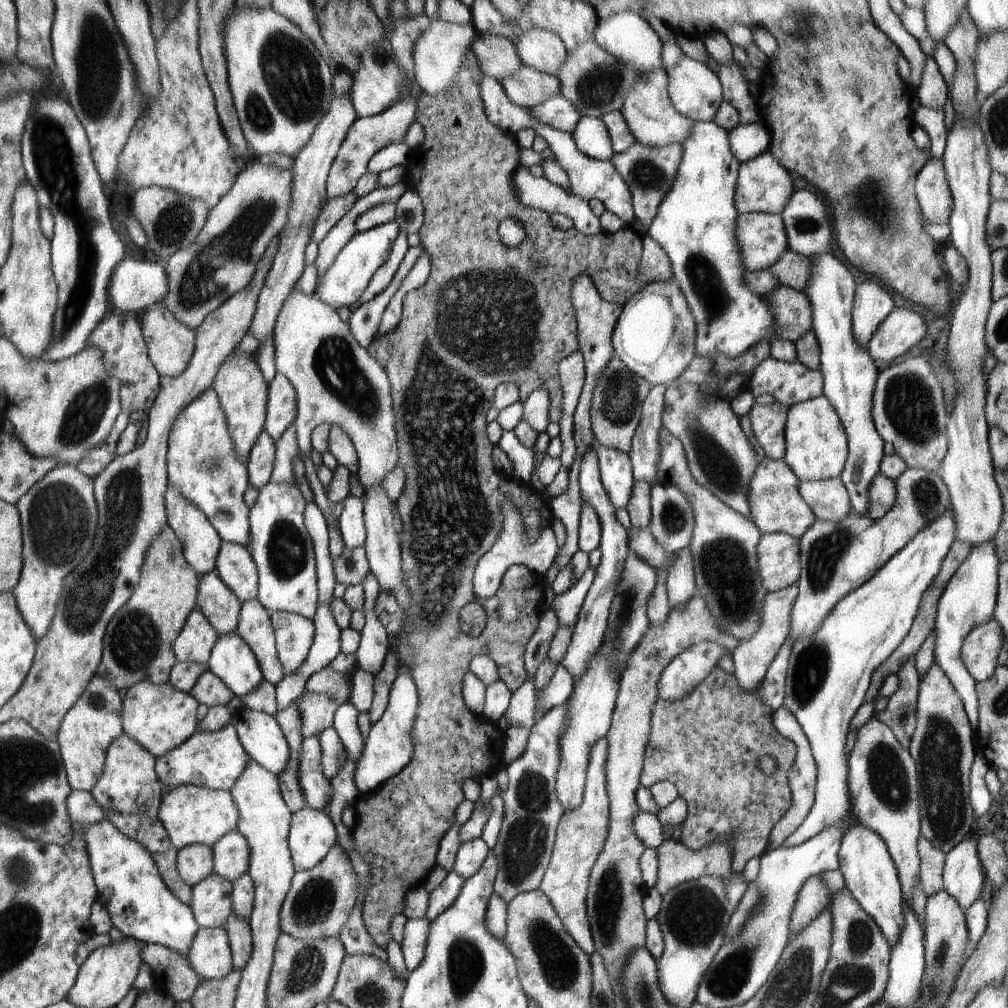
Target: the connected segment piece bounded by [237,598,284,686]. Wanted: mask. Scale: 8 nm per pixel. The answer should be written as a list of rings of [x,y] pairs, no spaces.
[[[256,598],[242,603],[240,613],[237,634],[257,658],[264,679],[274,686],[278,685],[284,674],[277,654],[270,612]]]

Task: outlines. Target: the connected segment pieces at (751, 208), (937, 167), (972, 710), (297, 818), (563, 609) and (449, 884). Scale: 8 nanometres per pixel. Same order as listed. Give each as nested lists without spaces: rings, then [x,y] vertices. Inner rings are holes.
[[[762,154],[749,162],[740,164],[737,188],[735,189],[735,206],[738,213],[771,213],[780,215],[788,205],[793,188],[793,174],[784,169],[771,156]]]
[[[931,160],[918,172],[915,194],[921,216],[930,224],[949,223],[953,197],[942,161]]]
[[[987,539],[971,549],[970,555],[962,562],[939,599],[933,632],[935,633],[935,662],[948,676],[961,699],[971,729],[974,746],[979,730],[978,700],[975,679],[969,674],[961,660],[960,648],[964,638],[979,625],[994,619],[997,606],[997,587],[1001,560],[992,539]]]
[[[305,807],[291,814],[288,845],[295,871],[317,866],[336,842],[335,825],[324,809]]]
[[[589,564],[584,575],[563,594],[558,594],[551,601],[551,610],[556,614],[560,625],[574,627],[582,609],[588,590],[595,578],[595,568]]]
[[[451,871],[446,879],[429,894],[429,908],[427,909],[426,919],[432,923],[436,921],[448,908],[454,905],[454,902],[461,894],[466,879]]]

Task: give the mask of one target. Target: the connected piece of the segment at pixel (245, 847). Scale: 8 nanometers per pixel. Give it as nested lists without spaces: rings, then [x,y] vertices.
[[[236,831],[226,834],[212,847],[213,873],[222,876],[230,883],[248,873],[250,865],[250,846],[246,838]]]

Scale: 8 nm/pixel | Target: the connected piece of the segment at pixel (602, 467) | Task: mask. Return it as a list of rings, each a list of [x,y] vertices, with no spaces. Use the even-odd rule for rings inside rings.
[[[598,445],[598,469],[609,504],[616,510],[627,509],[635,486],[629,456]]]

